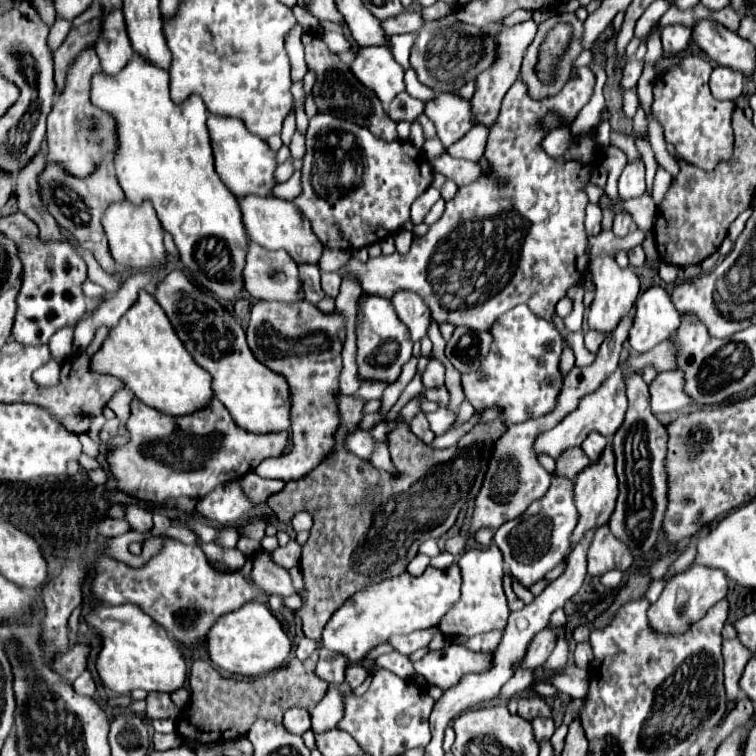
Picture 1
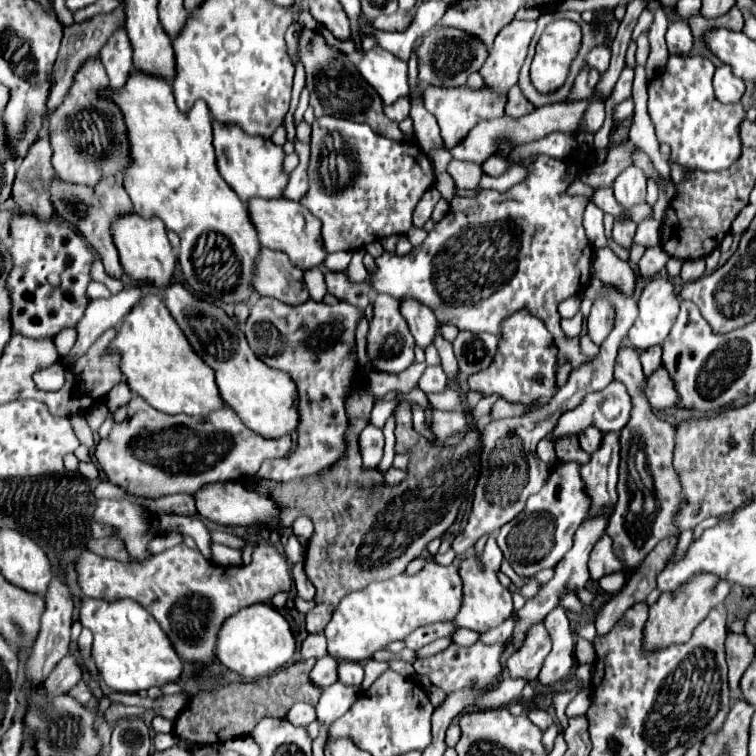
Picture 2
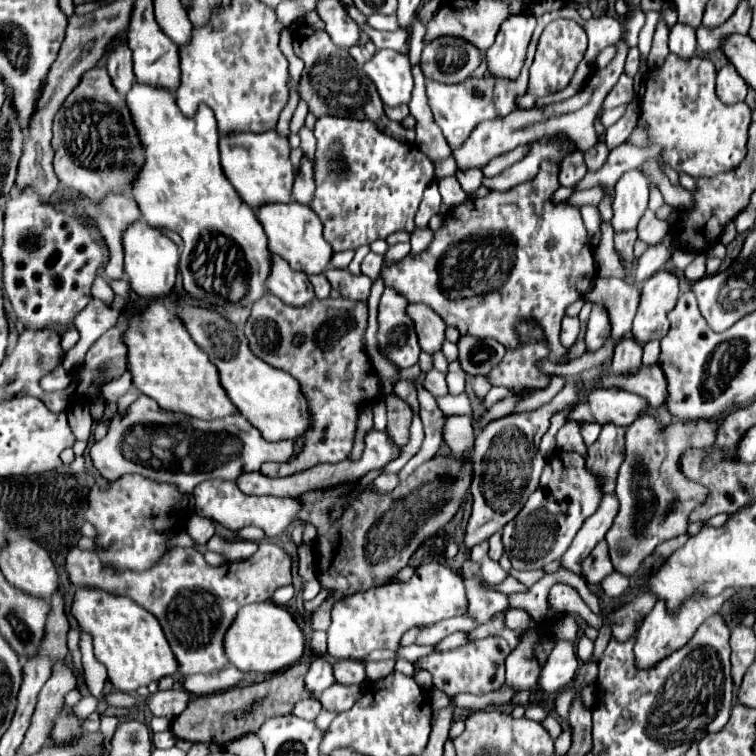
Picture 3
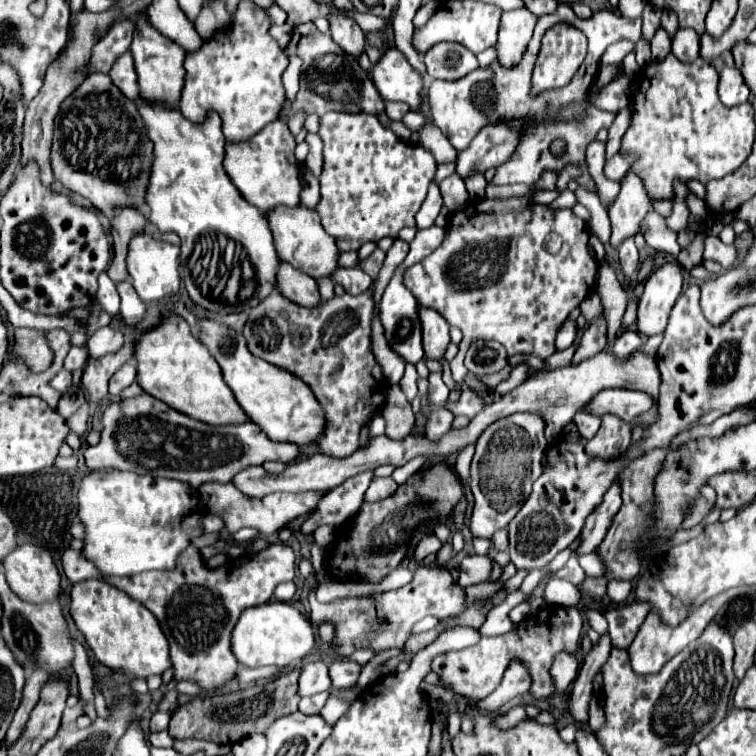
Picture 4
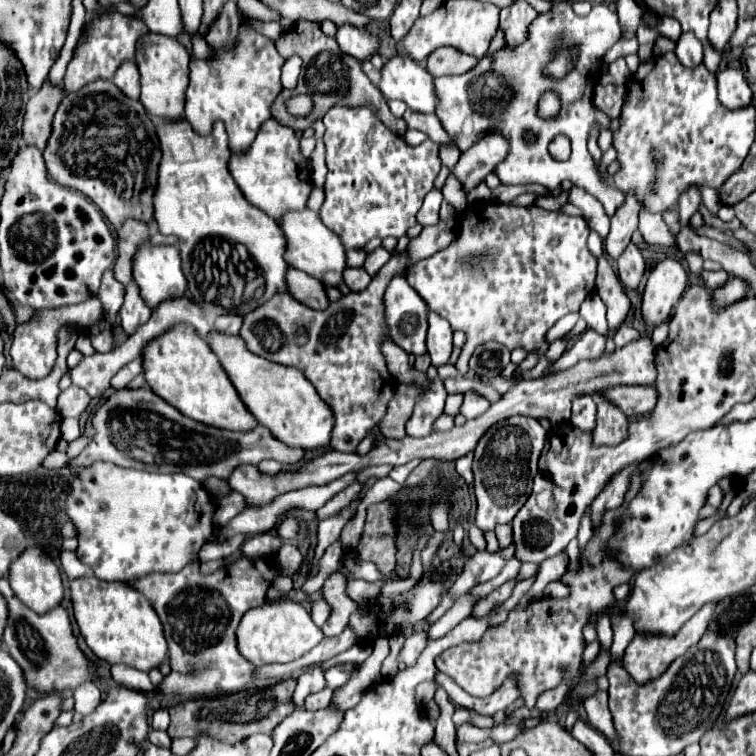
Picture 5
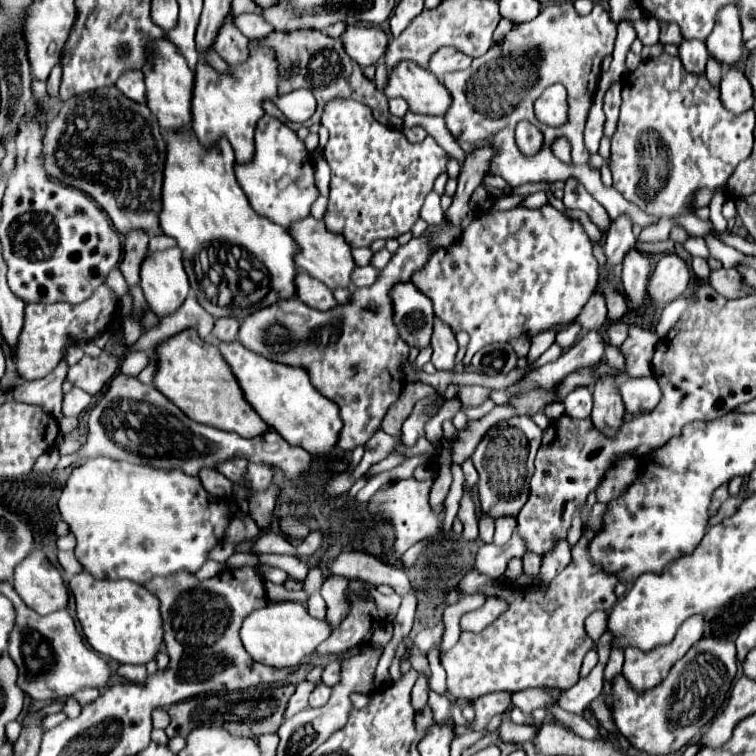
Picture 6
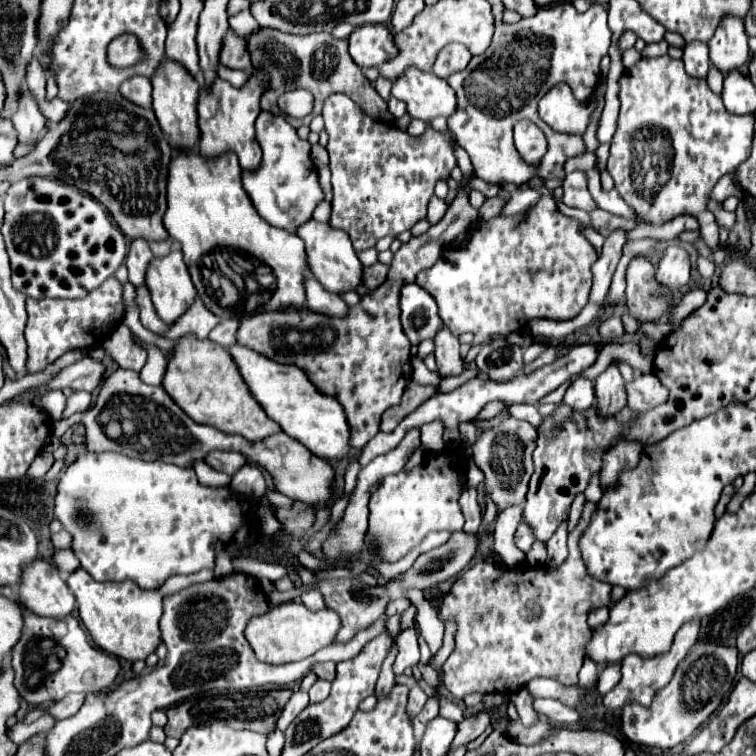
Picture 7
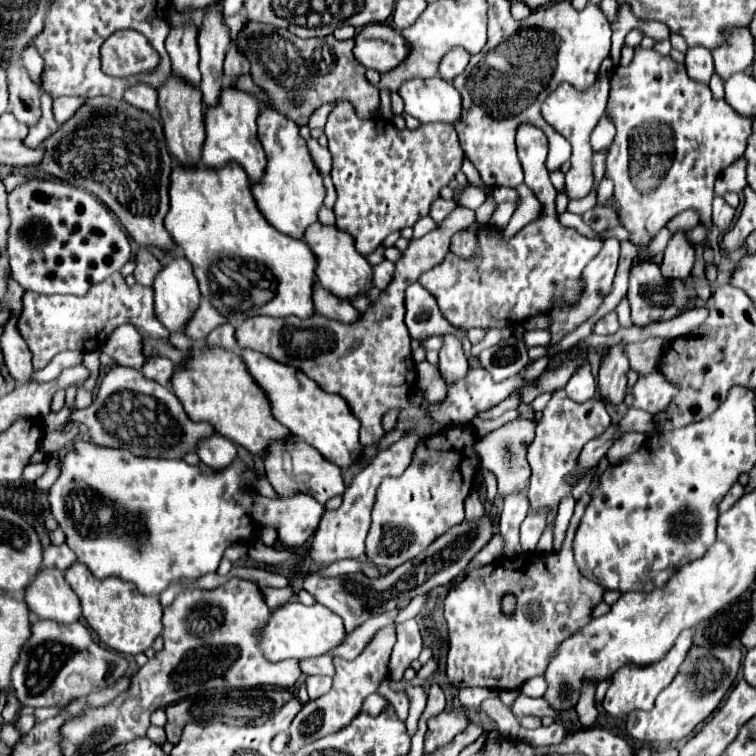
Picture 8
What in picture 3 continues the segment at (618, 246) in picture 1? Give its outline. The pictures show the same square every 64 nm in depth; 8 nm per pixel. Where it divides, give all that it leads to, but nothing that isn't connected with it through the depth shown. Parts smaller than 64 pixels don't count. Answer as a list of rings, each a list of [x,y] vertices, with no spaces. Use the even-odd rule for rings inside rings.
[[[648,210],[648,218],[642,218],[640,220],[640,226],[638,226],[638,238],[642,242],[646,242],[648,246],[656,246],[662,242],[662,238],[666,236],[668,232],[668,224],[658,220],[654,216],[654,212]]]

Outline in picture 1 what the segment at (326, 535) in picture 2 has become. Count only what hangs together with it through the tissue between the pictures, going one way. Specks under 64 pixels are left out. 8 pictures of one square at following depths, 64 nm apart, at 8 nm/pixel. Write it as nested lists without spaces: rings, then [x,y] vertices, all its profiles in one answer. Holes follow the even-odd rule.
[[[338,396],[336,406],[340,408],[340,418],[342,418],[342,444],[336,444],[336,450],[316,466],[310,474],[304,478],[298,478],[294,482],[288,482],[282,492],[274,494],[268,498],[268,506],[274,510],[278,518],[292,518],[292,512],[312,512],[314,526],[312,534],[302,546],[302,560],[300,560],[300,570],[304,576],[304,586],[306,590],[300,594],[302,598],[302,608],[294,610],[296,616],[302,620],[302,632],[306,638],[314,638],[320,642],[322,638],[322,628],[330,620],[336,608],[340,608],[352,594],[364,590],[368,584],[378,584],[386,578],[398,576],[406,572],[408,562],[418,554],[418,546],[428,540],[428,538],[440,538],[446,534],[456,518],[458,512],[462,510],[464,504],[476,500],[476,494],[480,492],[488,462],[494,452],[494,444],[504,434],[506,424],[502,424],[500,418],[490,420],[486,424],[476,424],[470,432],[466,432],[456,446],[450,446],[446,450],[432,450],[430,446],[422,444],[406,424],[398,426],[394,432],[388,434],[386,444],[390,450],[390,458],[398,474],[388,474],[382,470],[374,470],[370,462],[364,462],[344,450],[344,440],[348,432],[356,428],[356,424],[362,420],[362,400]]]

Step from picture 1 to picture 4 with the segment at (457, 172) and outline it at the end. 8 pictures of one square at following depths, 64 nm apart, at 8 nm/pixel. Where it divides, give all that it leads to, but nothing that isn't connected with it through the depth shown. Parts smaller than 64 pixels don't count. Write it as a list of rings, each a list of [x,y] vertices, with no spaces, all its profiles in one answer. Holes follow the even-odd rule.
[[[470,174],[466,180],[466,190],[470,194],[470,200],[480,200],[484,198],[484,186],[486,186],[486,180],[484,180],[484,174]]]

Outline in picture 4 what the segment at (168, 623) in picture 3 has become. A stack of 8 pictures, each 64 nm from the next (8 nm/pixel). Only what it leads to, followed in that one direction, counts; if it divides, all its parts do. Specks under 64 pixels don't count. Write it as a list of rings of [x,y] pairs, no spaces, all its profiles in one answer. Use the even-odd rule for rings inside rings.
[[[268,544],[268,550],[252,552],[252,556],[242,556],[232,560],[232,564],[226,562],[210,570],[202,560],[200,550],[188,546],[188,550],[180,554],[180,566],[176,566],[176,570],[144,572],[128,578],[104,578],[104,574],[100,574],[80,550],[68,548],[62,554],[62,566],[72,584],[88,578],[104,580],[142,602],[160,620],[162,632],[168,636],[168,642],[172,642],[174,680],[192,678],[204,688],[212,688],[234,680],[238,662],[230,652],[230,632],[240,612],[248,606],[268,602],[278,584],[292,582],[296,556],[288,546]]]

